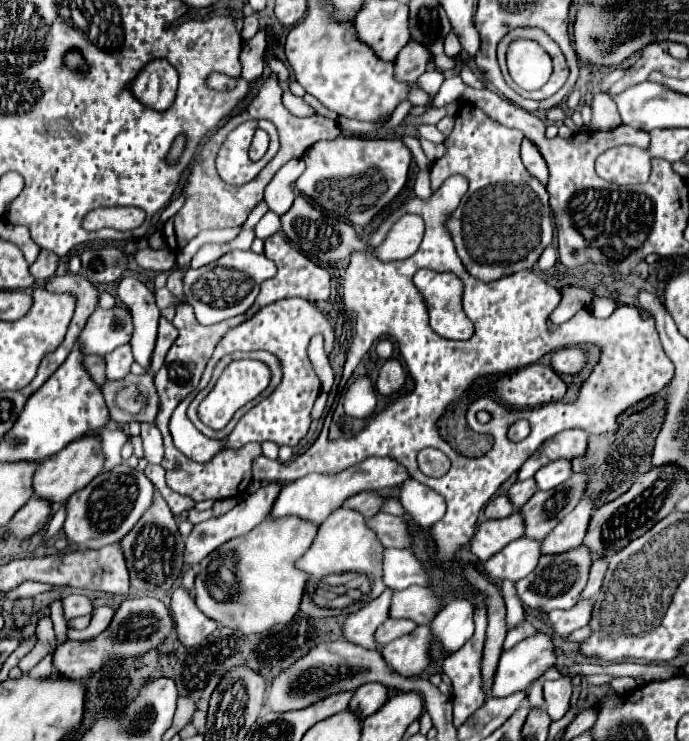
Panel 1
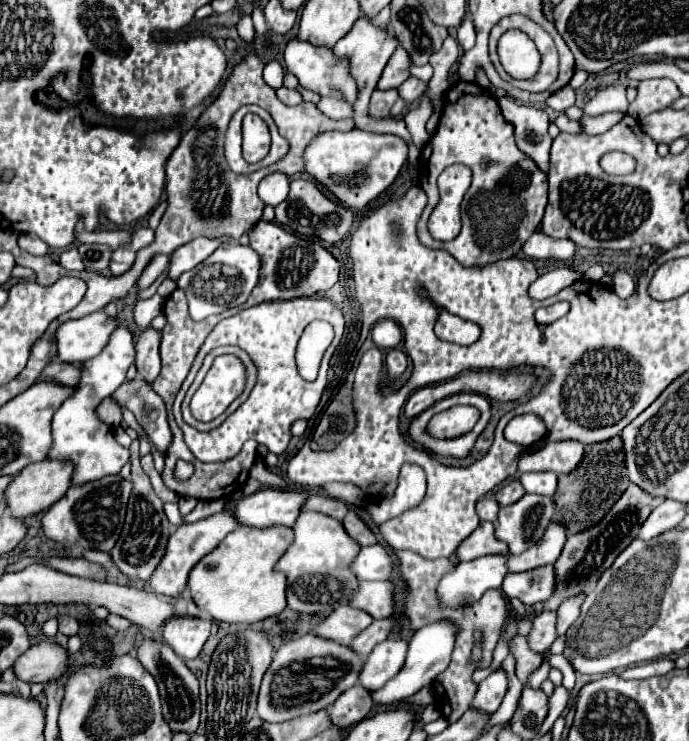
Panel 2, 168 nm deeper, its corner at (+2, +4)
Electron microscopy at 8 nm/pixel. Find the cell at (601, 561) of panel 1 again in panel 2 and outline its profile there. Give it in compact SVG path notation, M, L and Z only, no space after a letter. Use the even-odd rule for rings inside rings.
M580 595L580 597L572 597L572 599L568 599L568 601L564 601L564 603L560 605L560 609L558 609L558 625L556 625L558 635L564 635L566 629L578 619L582 599L584 599L584 595Z

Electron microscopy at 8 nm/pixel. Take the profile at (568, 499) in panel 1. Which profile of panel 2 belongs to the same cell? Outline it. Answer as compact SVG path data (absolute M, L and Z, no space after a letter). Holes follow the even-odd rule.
M524 495L514 505L500 509L496 523L496 539L508 545L510 555L518 555L542 537L552 515L552 497Z

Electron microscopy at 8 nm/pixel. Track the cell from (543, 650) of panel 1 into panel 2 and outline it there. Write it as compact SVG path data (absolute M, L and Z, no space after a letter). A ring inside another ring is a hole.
M500 669L480 683L470 707L476 711L482 711L482 715L492 715L500 707L506 689L508 689L508 677Z

